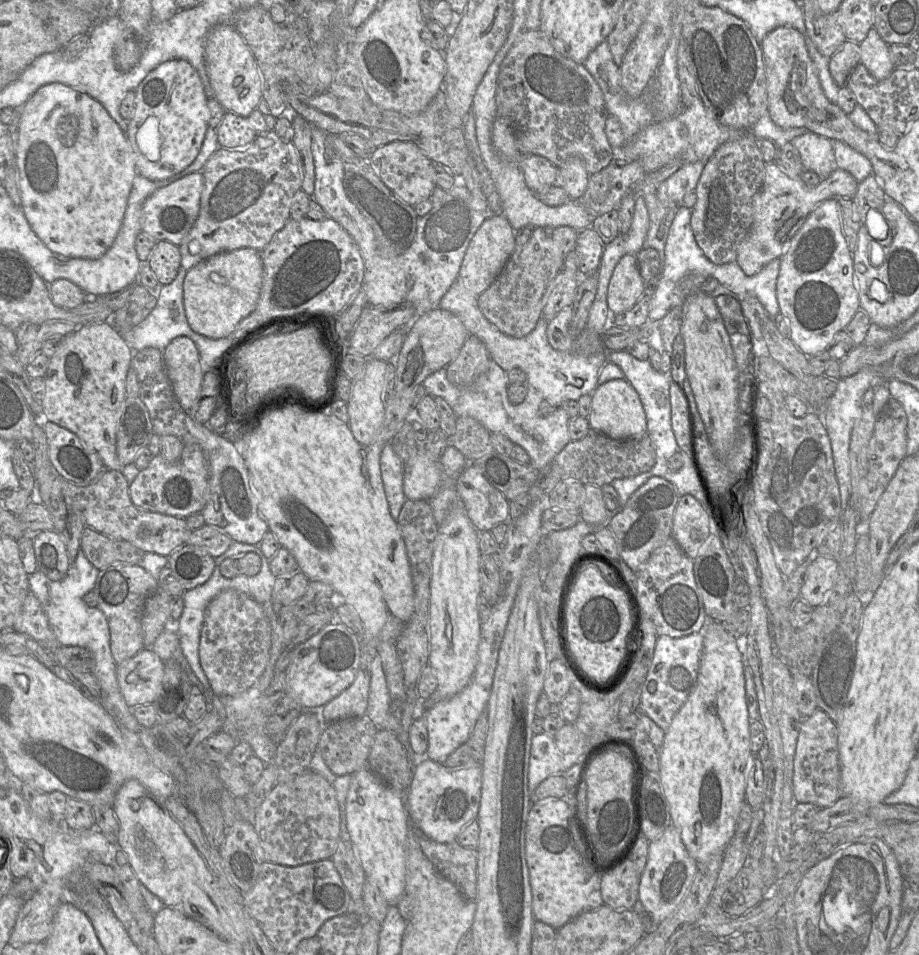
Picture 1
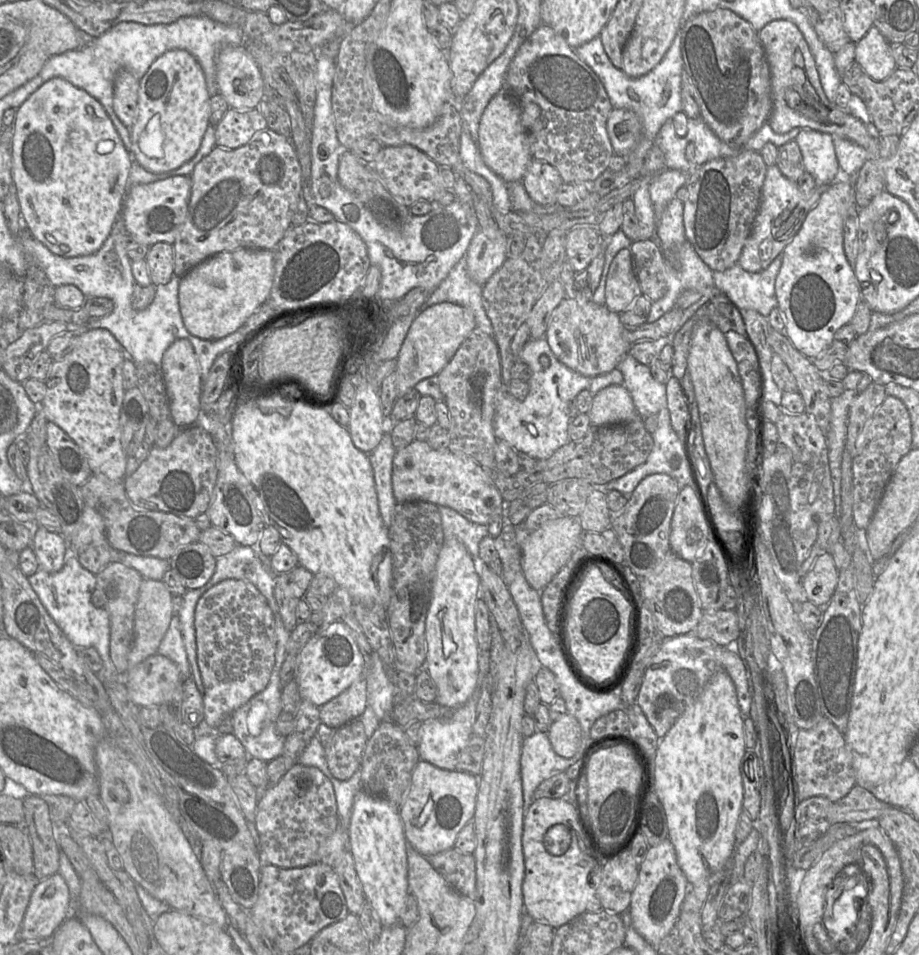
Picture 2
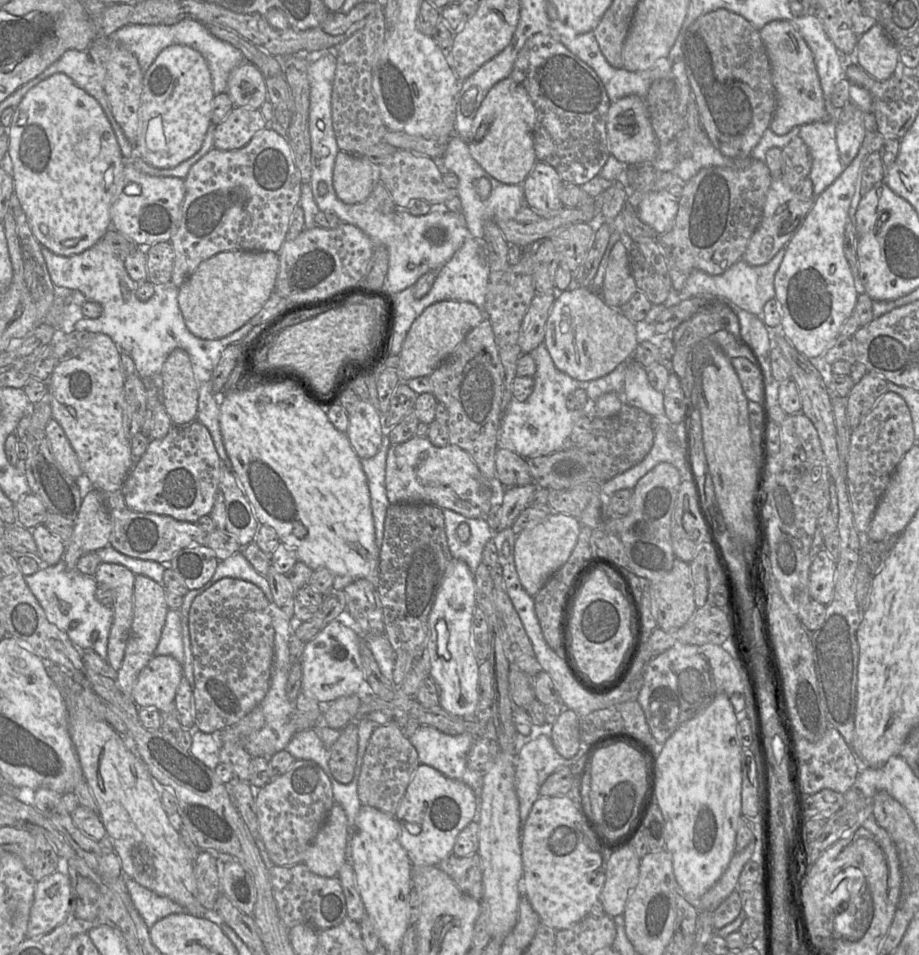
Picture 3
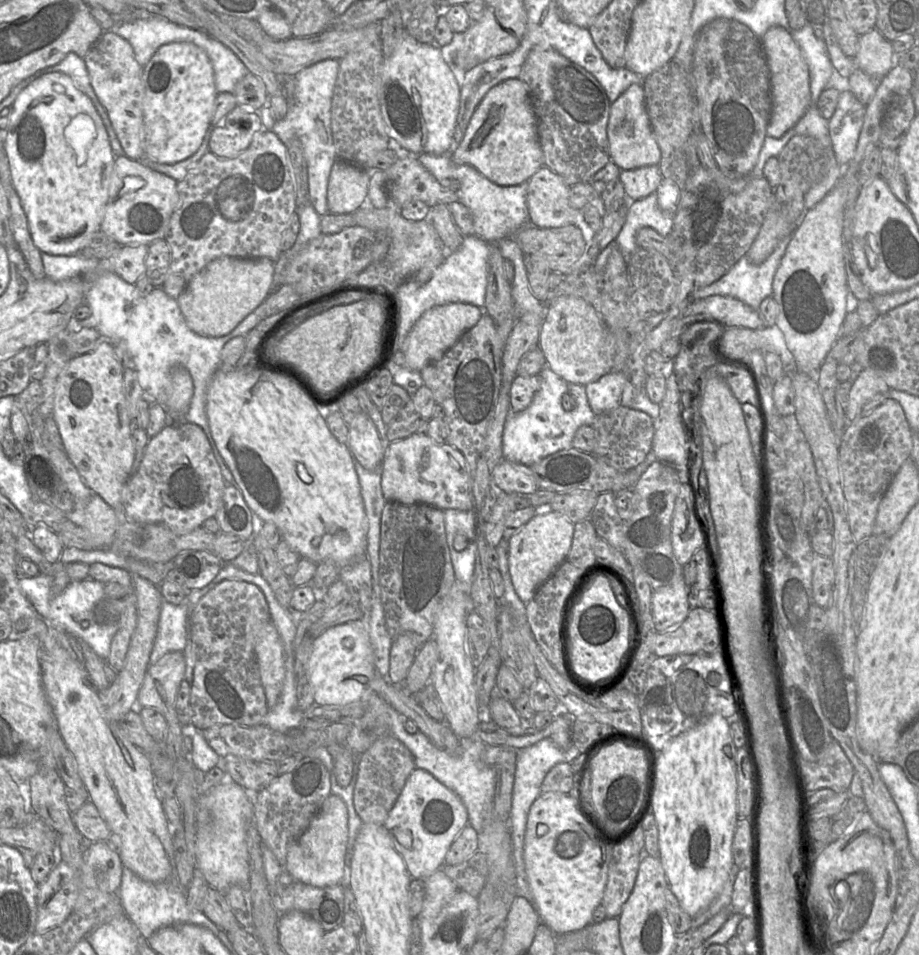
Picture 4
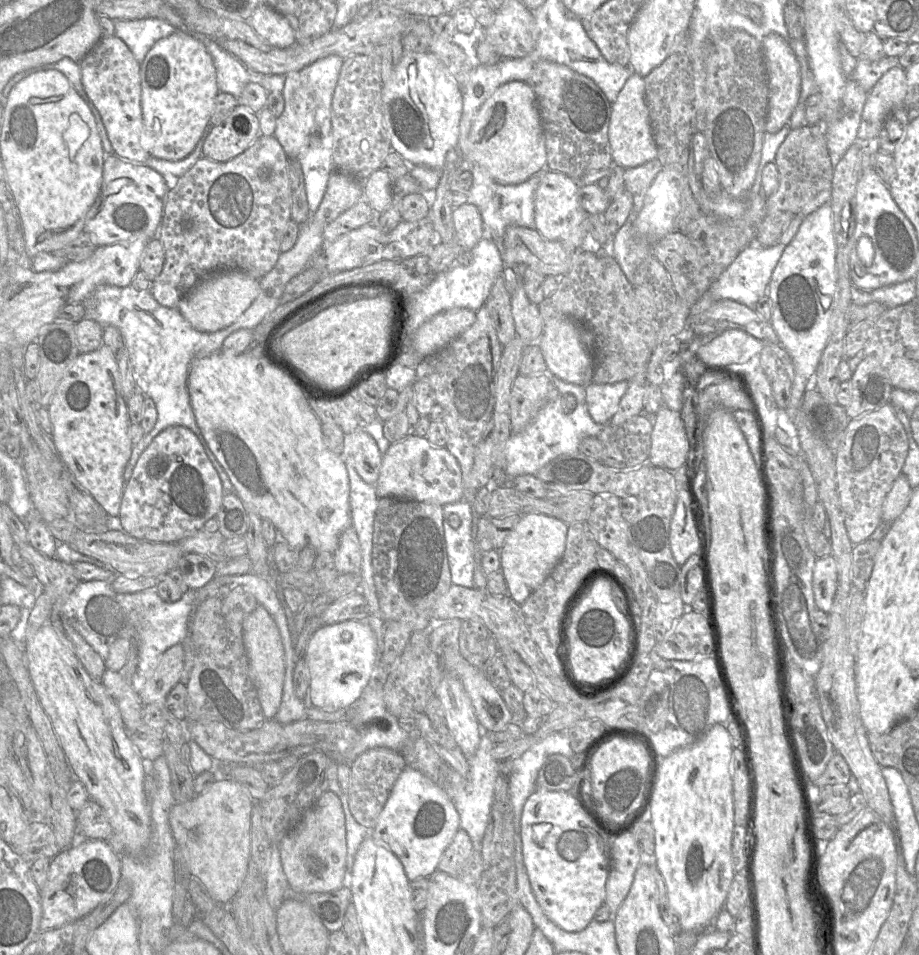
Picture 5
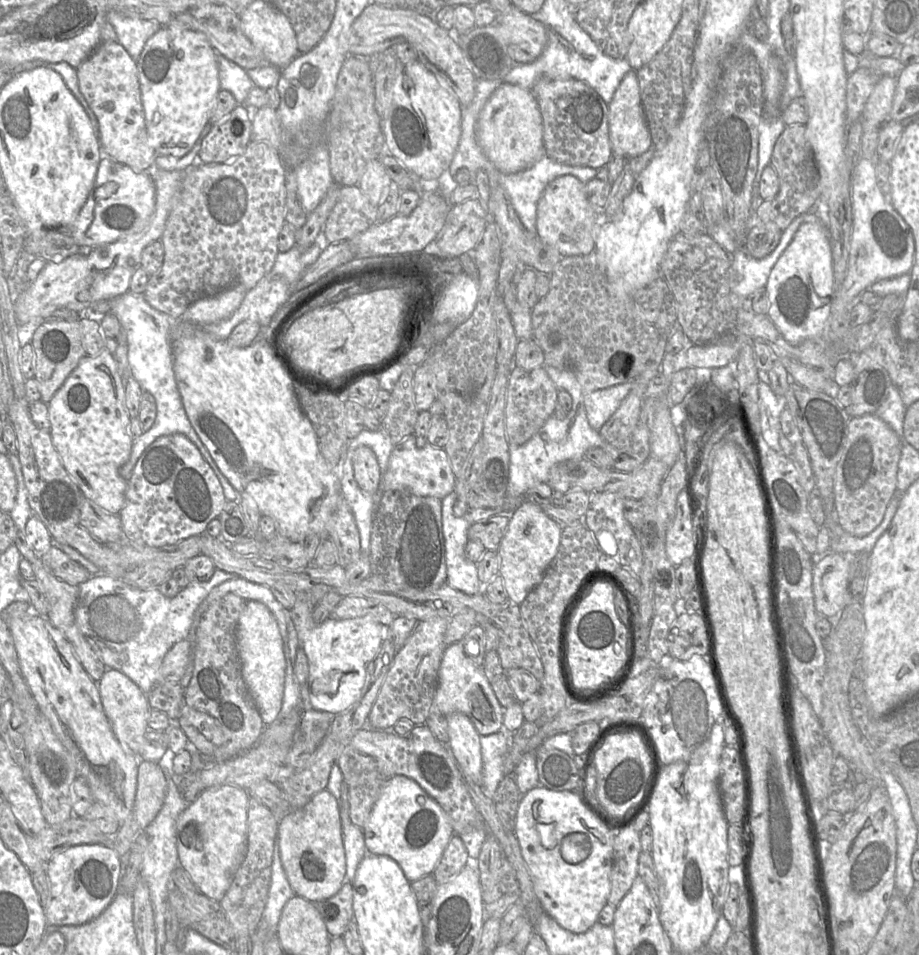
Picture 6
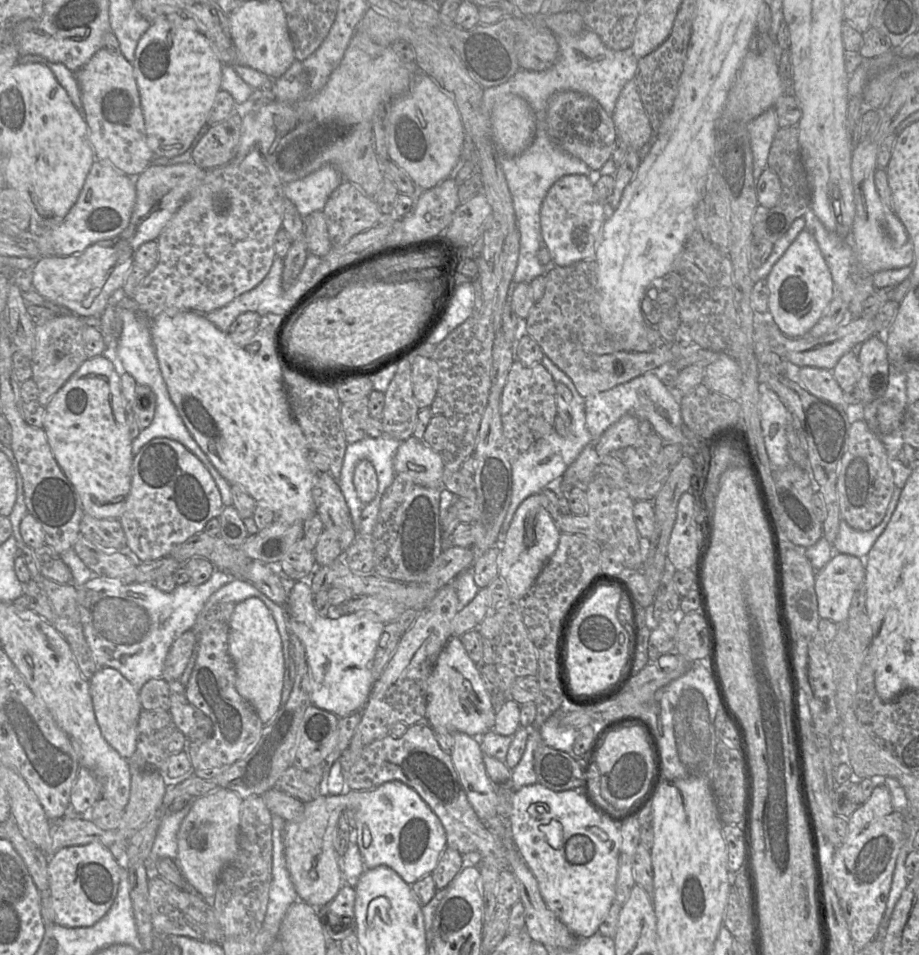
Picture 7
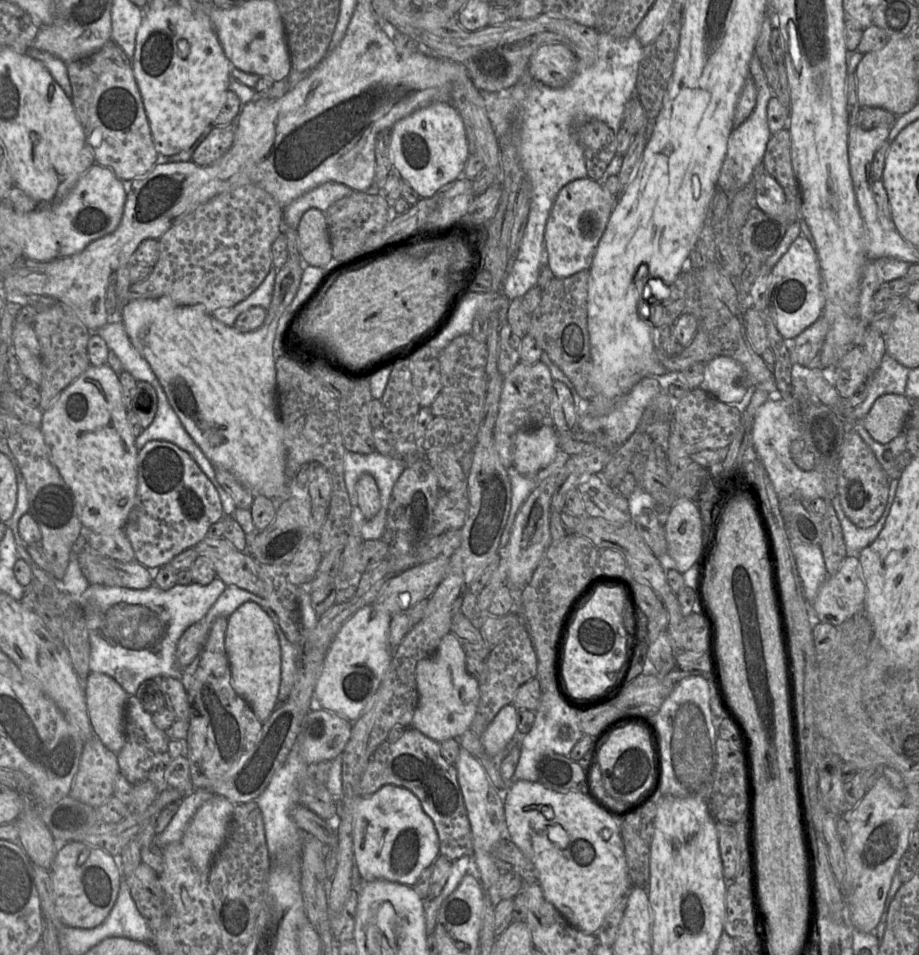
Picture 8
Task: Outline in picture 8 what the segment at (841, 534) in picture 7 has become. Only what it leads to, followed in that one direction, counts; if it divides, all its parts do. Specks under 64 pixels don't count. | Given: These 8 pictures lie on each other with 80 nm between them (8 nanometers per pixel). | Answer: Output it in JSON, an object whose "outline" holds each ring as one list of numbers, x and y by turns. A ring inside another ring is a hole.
{"outline":[[897,479,889,480,888,500,883,514,876,524,866,529,858,528,849,521,842,510,838,495,831,498,831,505,835,510,842,530,847,556,858,556,862,549,870,545,877,538,885,524,892,503,895,499,897,485]]}

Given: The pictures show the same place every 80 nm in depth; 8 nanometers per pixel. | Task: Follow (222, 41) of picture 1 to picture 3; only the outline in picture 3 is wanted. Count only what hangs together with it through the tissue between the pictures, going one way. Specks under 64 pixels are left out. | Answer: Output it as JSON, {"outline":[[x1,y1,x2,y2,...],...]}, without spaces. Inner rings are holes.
{"outline":[[244,61,231,71,226,93,234,107,259,109,267,100,264,76,254,64]]}

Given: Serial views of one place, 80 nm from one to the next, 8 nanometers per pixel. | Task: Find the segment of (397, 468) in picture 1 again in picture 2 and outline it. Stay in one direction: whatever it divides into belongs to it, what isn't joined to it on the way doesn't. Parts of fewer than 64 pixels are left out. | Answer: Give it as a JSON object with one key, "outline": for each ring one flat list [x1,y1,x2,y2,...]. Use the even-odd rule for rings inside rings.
{"outline":[[385,432,378,446,368,454,373,470,380,515,387,529,391,525,397,505,392,487,392,469,395,453,396,450,392,444,391,435,389,432]]}

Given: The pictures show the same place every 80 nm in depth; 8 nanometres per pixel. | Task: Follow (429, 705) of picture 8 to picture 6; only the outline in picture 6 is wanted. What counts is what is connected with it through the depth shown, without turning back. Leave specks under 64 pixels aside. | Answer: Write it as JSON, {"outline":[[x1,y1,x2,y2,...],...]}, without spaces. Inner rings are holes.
{"outline":[[459,642,448,645,443,652,433,706,444,715,453,712,465,714,481,736,504,730,503,713,505,708,496,698,490,682,481,668,465,656]]}

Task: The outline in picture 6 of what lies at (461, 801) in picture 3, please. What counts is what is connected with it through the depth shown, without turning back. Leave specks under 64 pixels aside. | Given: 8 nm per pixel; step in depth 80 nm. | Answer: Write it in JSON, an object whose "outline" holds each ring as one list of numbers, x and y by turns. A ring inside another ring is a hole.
{"outline":[[404,775,386,781,362,831,367,853,392,858,409,882,433,873,454,834,441,806,416,781]]}

